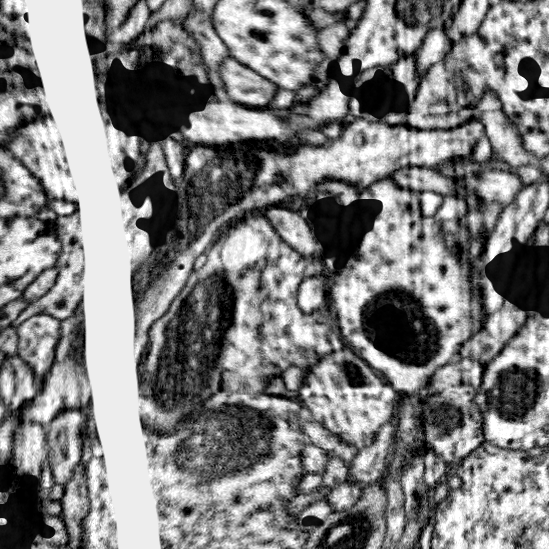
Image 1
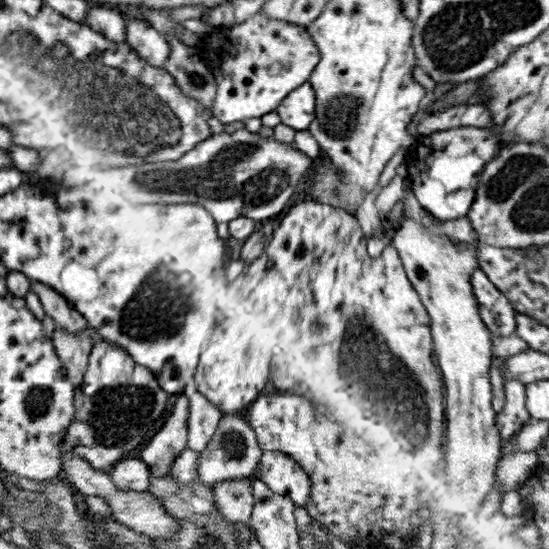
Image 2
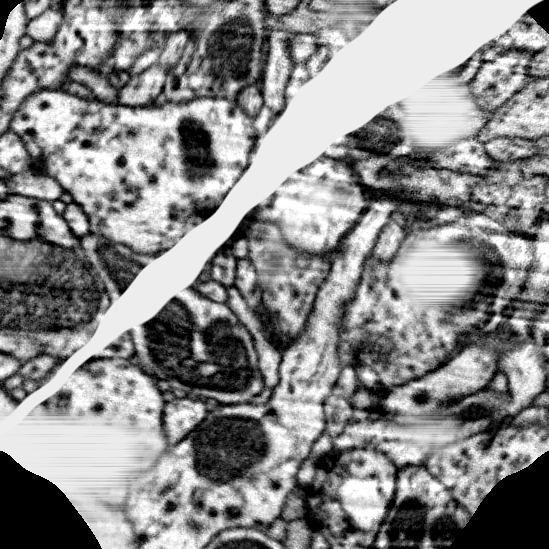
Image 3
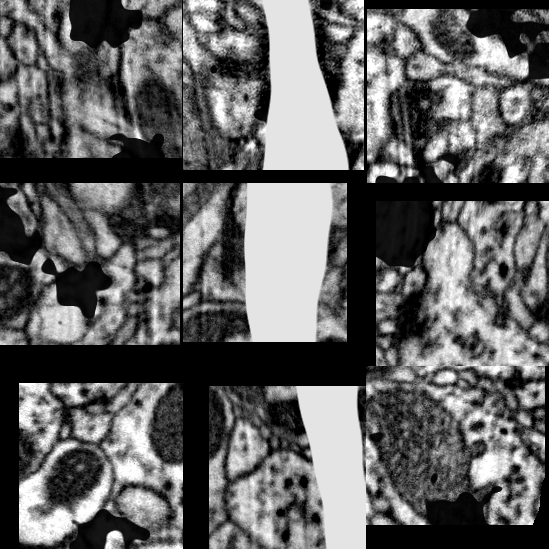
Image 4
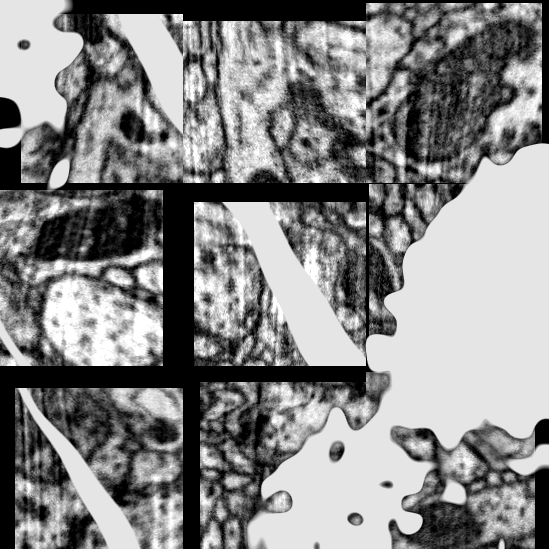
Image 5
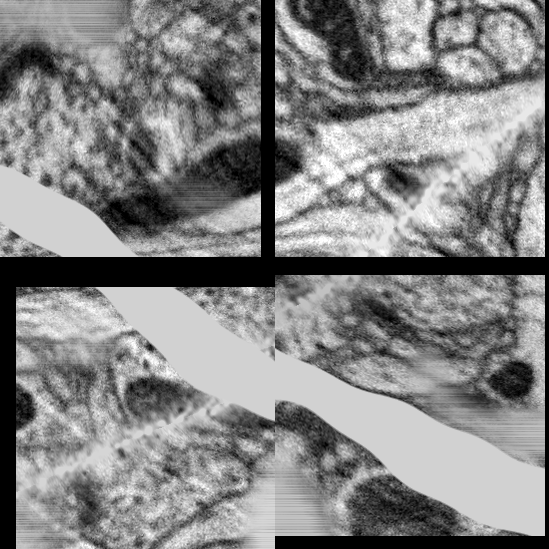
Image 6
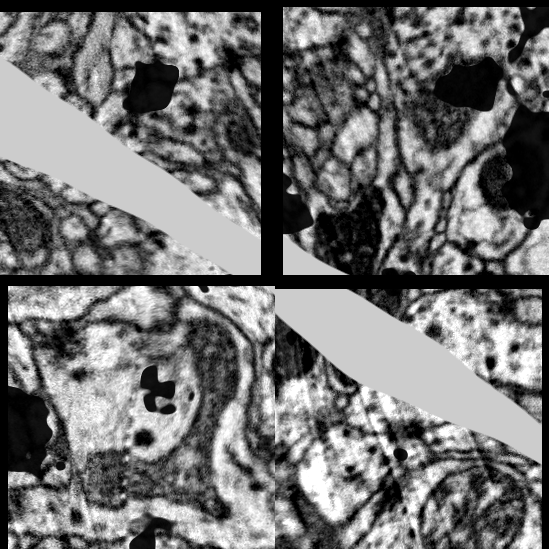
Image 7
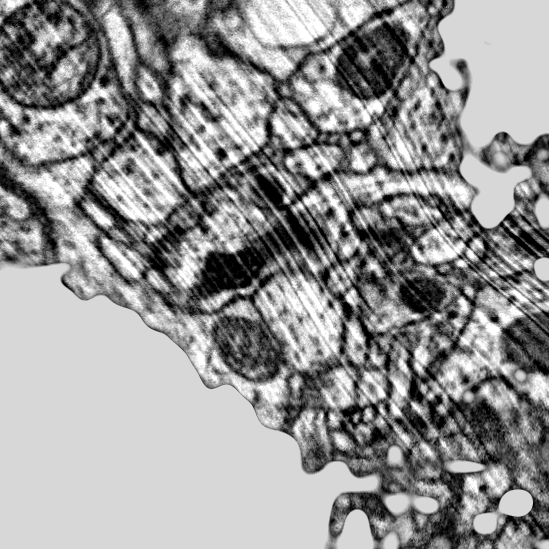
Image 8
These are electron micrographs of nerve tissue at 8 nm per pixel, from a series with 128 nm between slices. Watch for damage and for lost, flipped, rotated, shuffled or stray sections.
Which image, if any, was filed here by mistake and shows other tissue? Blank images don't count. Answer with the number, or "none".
6

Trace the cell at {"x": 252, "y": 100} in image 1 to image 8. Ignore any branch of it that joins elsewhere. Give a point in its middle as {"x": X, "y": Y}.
{"x": 293, "y": 129}

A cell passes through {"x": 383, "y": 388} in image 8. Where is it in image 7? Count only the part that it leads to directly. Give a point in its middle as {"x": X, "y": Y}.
{"x": 116, "y": 227}

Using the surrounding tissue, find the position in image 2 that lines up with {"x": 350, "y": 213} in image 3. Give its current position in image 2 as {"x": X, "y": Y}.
{"x": 262, "y": 361}

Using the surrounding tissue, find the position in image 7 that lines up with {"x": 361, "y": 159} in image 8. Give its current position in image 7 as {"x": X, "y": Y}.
{"x": 417, "y": 192}

